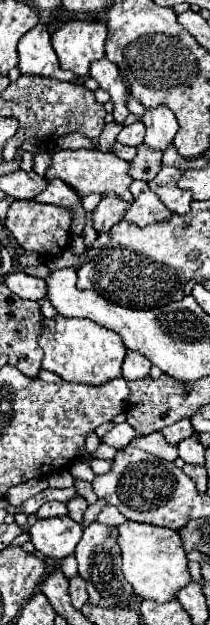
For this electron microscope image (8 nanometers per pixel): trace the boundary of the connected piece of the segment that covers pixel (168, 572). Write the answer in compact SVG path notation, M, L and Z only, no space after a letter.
M130 521L118 527L118 543L122 549L122 573L132 585L138 601L154 599L156 603L168 603L176 599L178 591L192 581L188 571L188 557L178 531Z

